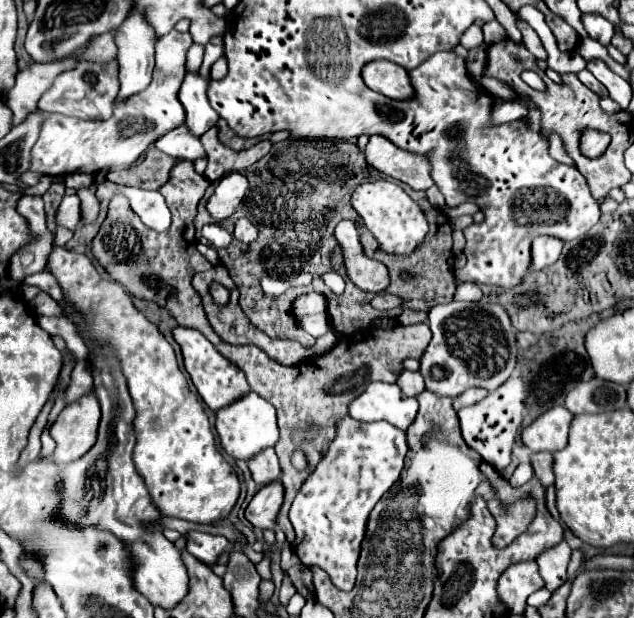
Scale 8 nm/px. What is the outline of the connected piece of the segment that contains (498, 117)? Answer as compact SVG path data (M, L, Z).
M501 103L501 105L493 105L491 111L491 123L493 125L501 125L501 123L509 123L515 119L523 119L527 115L527 109L517 105L517 103Z

